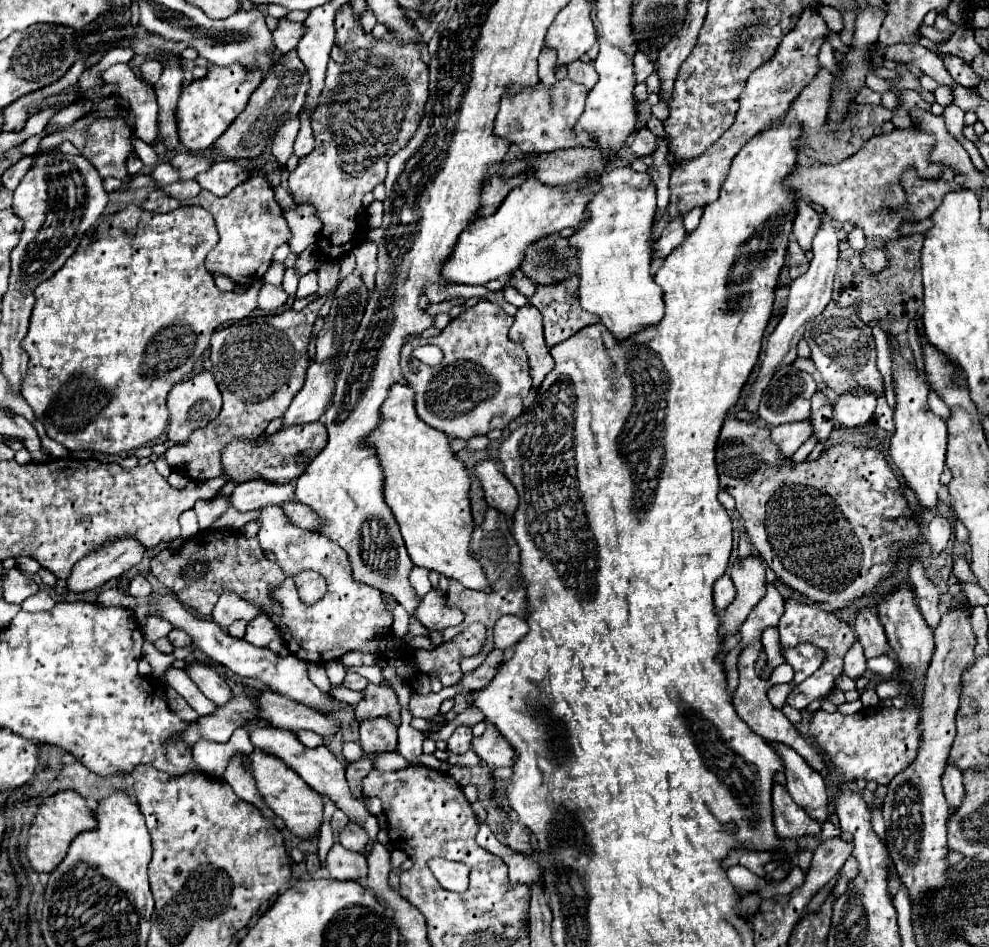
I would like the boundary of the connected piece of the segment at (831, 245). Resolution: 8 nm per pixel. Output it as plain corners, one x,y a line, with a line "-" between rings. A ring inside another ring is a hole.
822,219
822,227
818,229
816,237
814,237
814,245
812,245
812,261
810,261
810,269
792,279
788,289
790,289
790,295
788,295
788,305
786,305
786,311
780,319
780,323
776,325
776,329
770,333
768,337
768,343
766,343
766,351
764,351
764,357
762,357
762,365
760,365
760,371
758,371
758,377
756,381
748,387
748,395
746,395
746,403
744,403
744,409
750,413
750,415
758,415
758,403
760,403
760,397
762,397
762,391
766,389
768,381
772,379
772,375
782,369
782,367
788,367
792,365
792,361
798,357
796,355
796,345
798,341
802,339
804,335
804,327
808,321
812,321
816,315
820,315
826,305
832,301
832,279
834,279
834,271
836,271
836,261
838,261
838,237
836,237
836,229
832,227
832,223
828,219

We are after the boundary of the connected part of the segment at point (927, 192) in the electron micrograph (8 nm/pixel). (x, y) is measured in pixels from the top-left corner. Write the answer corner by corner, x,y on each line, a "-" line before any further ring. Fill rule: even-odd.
906,169
904,177
902,177
902,189
906,193
908,209
912,213
914,223
930,217
930,211
934,211
940,205
946,191
950,191
950,187
944,183
944,179
926,181
926,179
918,177
918,173
914,169
910,169
910,171

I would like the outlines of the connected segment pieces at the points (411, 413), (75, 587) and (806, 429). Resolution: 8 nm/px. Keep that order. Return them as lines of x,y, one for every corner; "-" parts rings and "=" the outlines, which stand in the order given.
404,383
390,385
390,393
382,403
382,417
378,421
378,429
366,435
362,443
374,447
374,451
378,453
378,461
384,473
384,501
394,513
394,519
398,521
398,527
402,531
412,563
418,567
434,569
446,577
452,577
468,589
486,589
488,587
486,575
480,563
474,561
468,553
470,533
474,529
472,515
470,515
470,499
468,499
470,477
464,469
464,463
460,463
454,457
454,453
448,449
448,437
442,431
428,427
416,415
414,389
410,385
404,385
=
116,539
104,549
78,561
66,579
66,589
72,593
84,593
102,587
108,579
120,577
140,563
142,553
144,547
136,539
=
808,421
776,425
770,429
770,439
778,443
778,449
784,457
792,457
796,449
812,435
812,427

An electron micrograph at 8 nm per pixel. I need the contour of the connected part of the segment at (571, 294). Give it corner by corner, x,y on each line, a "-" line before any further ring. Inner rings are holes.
568,277
558,285
536,285
530,303
540,309
544,317
546,345
558,345
578,333
582,327
600,321
598,315
584,311
578,303
578,279

